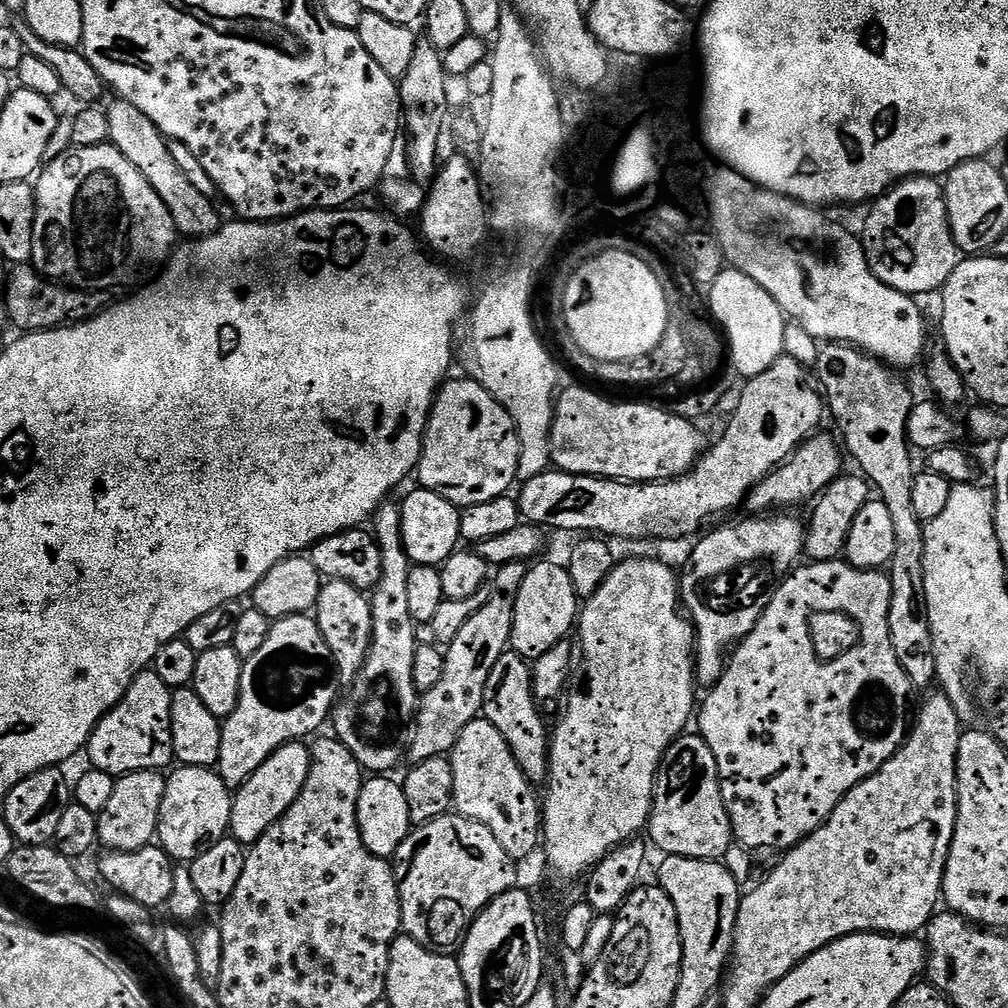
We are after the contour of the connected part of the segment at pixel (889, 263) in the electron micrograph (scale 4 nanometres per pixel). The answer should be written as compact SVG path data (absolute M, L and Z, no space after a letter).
M910 176L907 180L892 185L868 210L868 221L864 224L864 232L862 231L862 243L872 273L886 286L913 298L921 298L927 292L939 293L950 274L954 274L958 263L958 249L946 214L943 183L930 176Z

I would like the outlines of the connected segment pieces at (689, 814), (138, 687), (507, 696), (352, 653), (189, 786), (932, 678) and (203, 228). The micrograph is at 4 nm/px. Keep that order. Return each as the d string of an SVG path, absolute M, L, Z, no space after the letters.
M685 734L664 751L646 832L652 835L651 843L656 843L664 856L723 861L734 845L732 823L722 802L718 766L703 736Z
M145 670L141 672L130 690L107 712L103 718L96 724L96 729L92 731L86 745L86 753L92 759L91 767L97 772L108 772L112 777L119 778L128 772L155 772L157 770L167 769L167 764L173 763L172 754L172 694L173 689L158 678L155 670Z
M511 650L505 652L502 658L498 658L494 670L490 670L490 678L486 678L482 716L498 726L498 731L502 733L502 738L506 738L516 761L533 782L543 781L548 775L550 728L544 725L539 707L541 705L534 691L529 661Z
M328 580L321 583L314 619L320 632L330 646L336 663L336 671L344 682L352 682L363 670L372 645L372 601L361 589L350 586L350 582Z
M185 768L175 769L177 772L166 779L166 794L162 798L160 811L160 826L158 829L158 844L163 848L173 861L191 862L199 858L207 848L214 846L219 840L229 835L228 823L232 817L233 793L225 786L219 771L210 768Z
M825 343L815 367L817 371L820 370L818 384L826 397L827 411L836 419L844 435L842 444L847 455L856 459L857 466L861 468L857 469L867 477L871 487L880 488L879 499L883 500L886 510L890 510L890 518L894 518L894 558L886 568L892 583L888 619L890 642L913 689L928 688L937 683L937 678L934 638L926 606L924 524L914 512L914 478L917 469L912 468L914 452L908 442L908 419L914 397L897 369L851 344Z
M116 98L113 101L106 108L110 118L110 142L141 172L146 182L150 182L152 189L162 198L166 210L170 210L174 218L177 233L184 238L199 238L218 231L222 217L219 210L212 205L213 197L202 194L182 172L178 163L174 162L170 143L160 133L158 126L154 126L154 122L150 122L150 118L146 118L146 114L142 114L142 110L138 110L138 106L128 100Z

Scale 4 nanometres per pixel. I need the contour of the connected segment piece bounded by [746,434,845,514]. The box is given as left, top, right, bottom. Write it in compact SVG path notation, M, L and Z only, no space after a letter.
M813 434L762 482L758 482L748 493L746 508L752 514L768 514L773 510L792 510L795 504L815 501L825 490L840 479L845 457L842 448L828 436Z

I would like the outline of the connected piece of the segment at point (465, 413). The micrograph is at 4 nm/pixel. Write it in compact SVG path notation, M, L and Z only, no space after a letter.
M450 378L441 385L432 405L428 428L424 434L423 454L417 464L416 478L419 485L441 494L459 508L481 505L505 495L517 481L520 439L512 417L480 383L471 378Z

